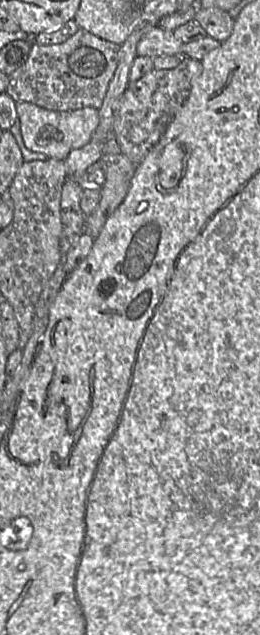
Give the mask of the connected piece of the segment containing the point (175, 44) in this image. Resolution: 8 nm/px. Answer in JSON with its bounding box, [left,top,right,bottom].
[137,26,184,58]

